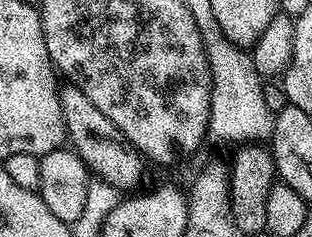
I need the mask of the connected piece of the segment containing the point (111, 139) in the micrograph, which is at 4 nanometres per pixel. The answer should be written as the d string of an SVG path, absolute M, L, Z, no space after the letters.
M63 85L59 94L69 145L82 158L91 175L117 187L119 191L137 191L142 182L142 155L119 137L118 129L108 121L104 112L100 112L100 108L96 108L96 104L92 104L92 100L88 100L88 96L84 96L84 92L80 92L78 86Z

